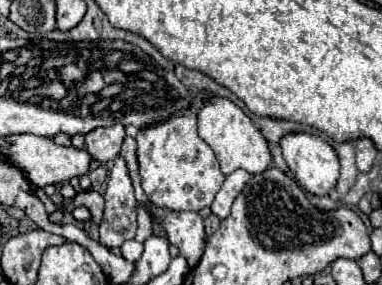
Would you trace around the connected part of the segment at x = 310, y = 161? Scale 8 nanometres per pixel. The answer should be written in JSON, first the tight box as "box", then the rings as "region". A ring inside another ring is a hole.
{"box":[281,133,339,197],"region":[[[291,133],[281,139],[281,149],[283,149],[283,157],[287,161],[287,167],[295,175],[295,181],[305,191],[309,191],[311,195],[323,197],[335,189],[335,183],[339,179],[339,159],[337,159],[337,153],[333,151],[333,147],[329,143],[325,143],[321,137],[307,135],[307,133],[295,133],[295,135]]]}

